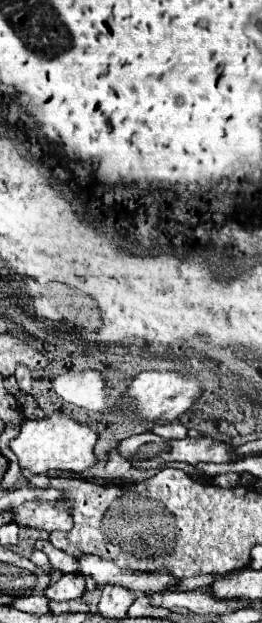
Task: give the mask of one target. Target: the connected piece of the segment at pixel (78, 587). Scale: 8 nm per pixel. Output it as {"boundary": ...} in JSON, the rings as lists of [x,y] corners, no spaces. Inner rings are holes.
{"boundary":[[[62,574],[54,584],[50,584],[44,594],[50,600],[74,600],[82,598],[86,592],[86,582],[80,574]]]}

